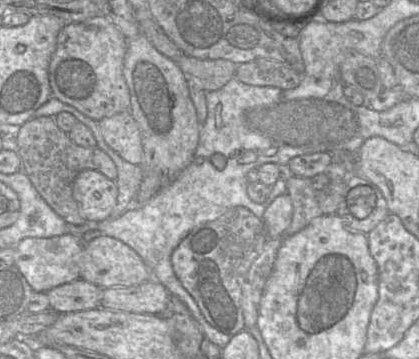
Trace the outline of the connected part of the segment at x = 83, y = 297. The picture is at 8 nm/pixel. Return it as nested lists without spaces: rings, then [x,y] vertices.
[[[79,278],[46,293],[50,309],[61,314],[100,307],[102,291],[101,287]]]

